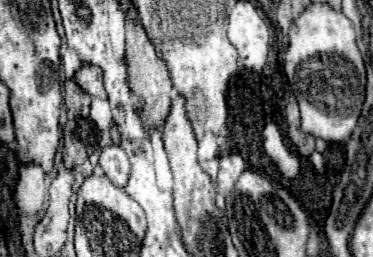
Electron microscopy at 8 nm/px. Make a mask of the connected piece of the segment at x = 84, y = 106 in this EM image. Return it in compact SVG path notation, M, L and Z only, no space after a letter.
M74 80L64 82L64 102L68 110L72 110L76 116L88 118L90 112L90 94L86 94Z

